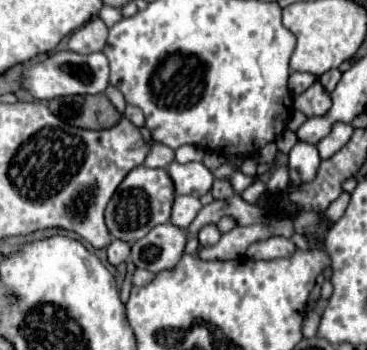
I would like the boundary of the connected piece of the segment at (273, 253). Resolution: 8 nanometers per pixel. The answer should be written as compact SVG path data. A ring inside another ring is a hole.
M270 237L266 241L256 241L248 247L246 255L252 259L280 259L280 257L290 257L296 251L294 243L286 237Z

